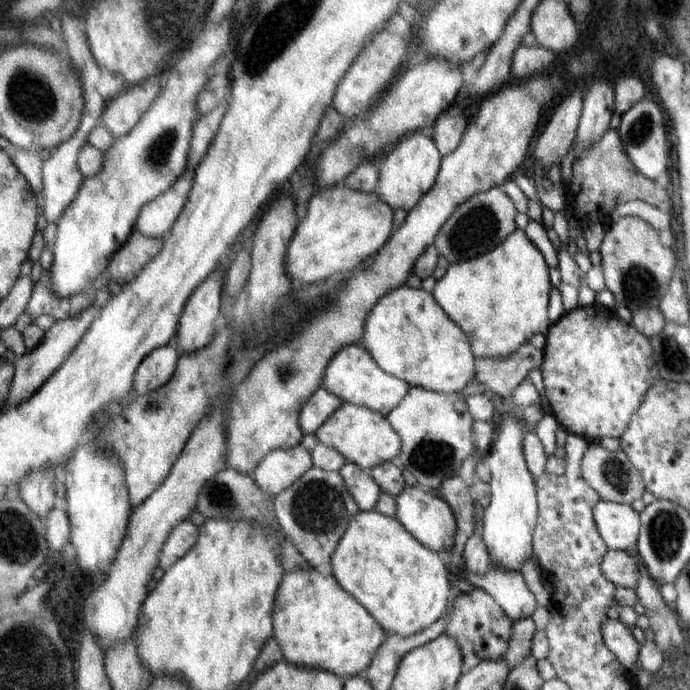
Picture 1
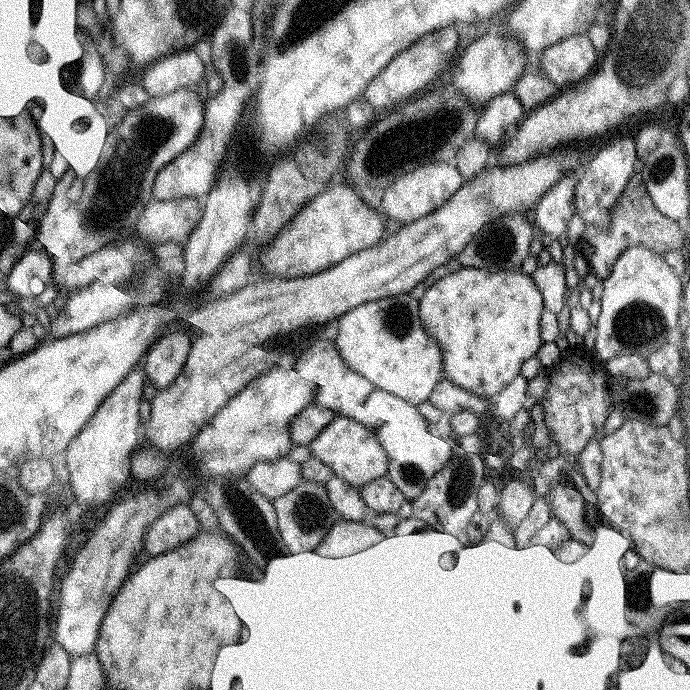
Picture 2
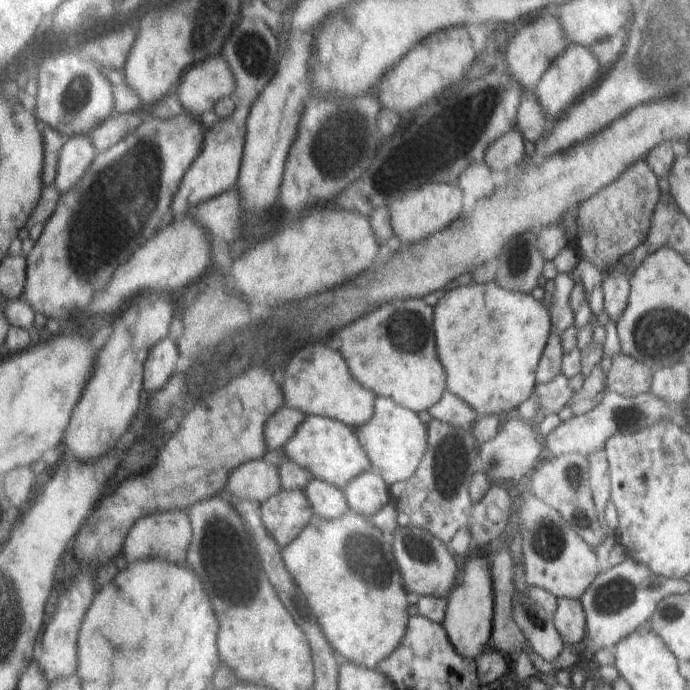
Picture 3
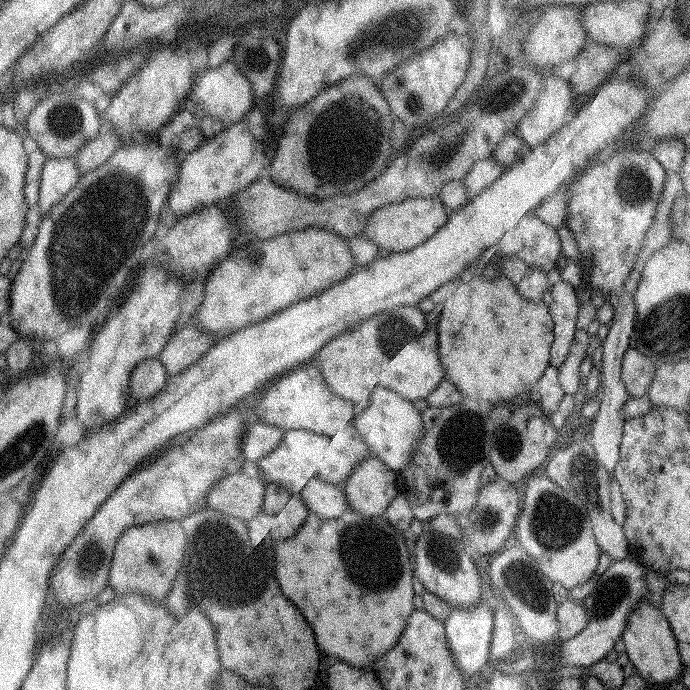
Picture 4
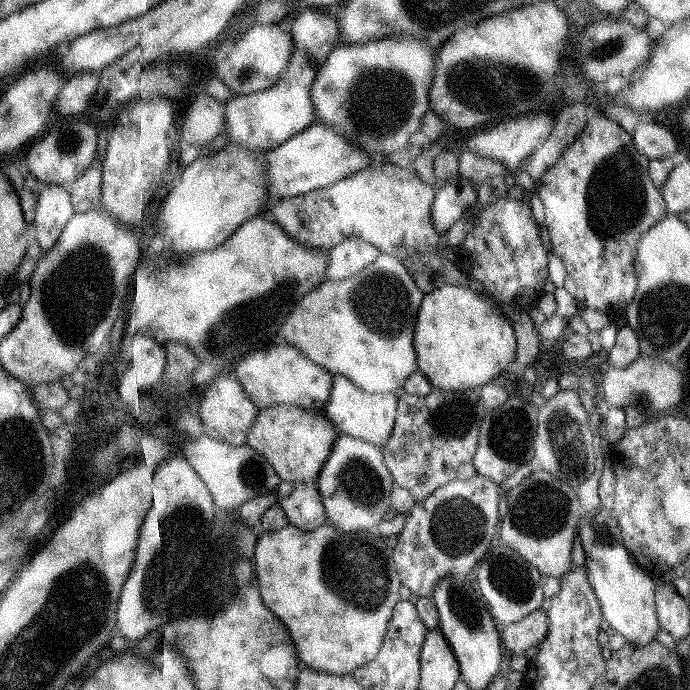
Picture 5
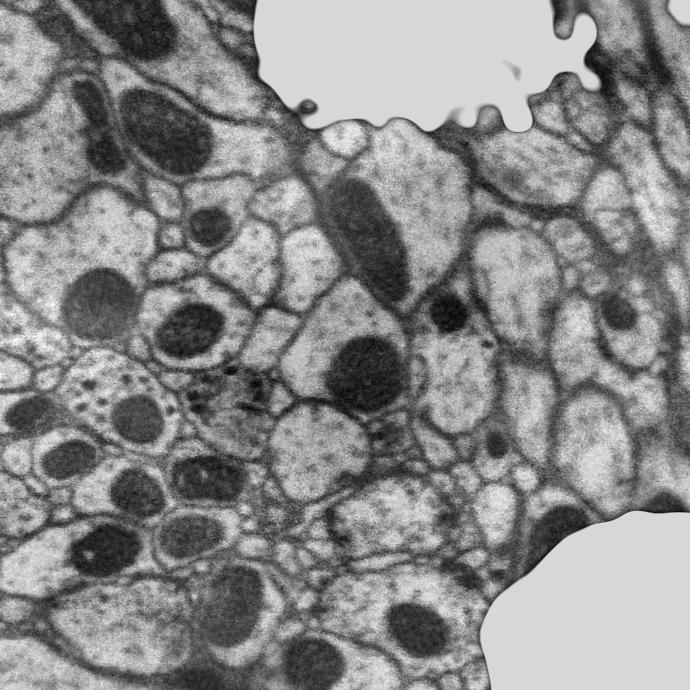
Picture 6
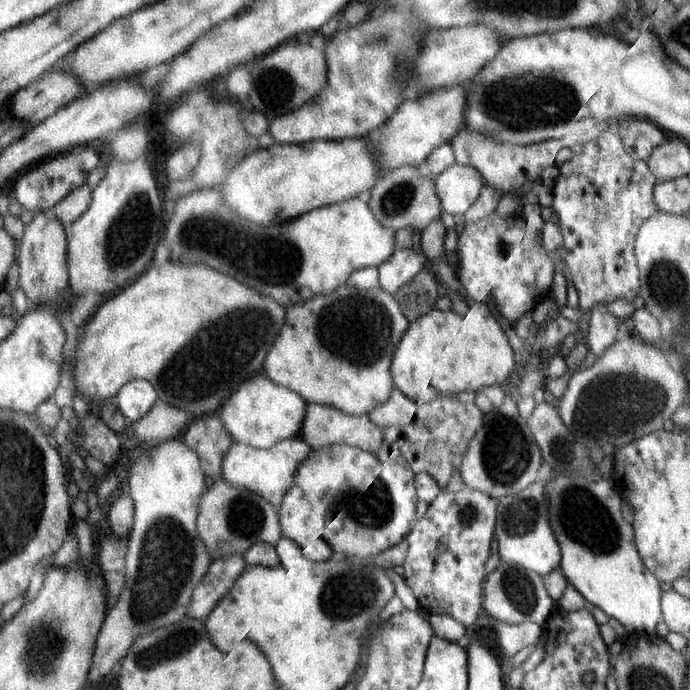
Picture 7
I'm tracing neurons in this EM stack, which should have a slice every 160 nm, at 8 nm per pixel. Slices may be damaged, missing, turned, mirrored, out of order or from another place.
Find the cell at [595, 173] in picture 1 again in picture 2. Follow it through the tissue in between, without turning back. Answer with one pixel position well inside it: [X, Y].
[637, 221]

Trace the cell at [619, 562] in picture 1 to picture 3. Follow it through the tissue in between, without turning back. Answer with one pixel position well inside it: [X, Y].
[570, 619]

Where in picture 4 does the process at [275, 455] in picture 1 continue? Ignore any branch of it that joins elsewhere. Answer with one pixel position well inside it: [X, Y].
[239, 496]

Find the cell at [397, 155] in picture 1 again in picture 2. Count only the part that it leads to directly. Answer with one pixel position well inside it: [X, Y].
[414, 197]

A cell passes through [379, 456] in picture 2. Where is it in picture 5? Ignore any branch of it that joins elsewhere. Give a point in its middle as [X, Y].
[296, 441]

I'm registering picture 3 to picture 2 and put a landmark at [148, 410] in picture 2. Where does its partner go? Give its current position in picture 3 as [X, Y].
[136, 403]

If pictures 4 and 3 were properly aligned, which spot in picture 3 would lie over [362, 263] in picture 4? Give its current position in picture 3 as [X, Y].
[370, 253]

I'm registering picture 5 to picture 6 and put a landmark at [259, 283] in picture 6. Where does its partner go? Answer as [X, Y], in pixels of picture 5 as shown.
[300, 427]

